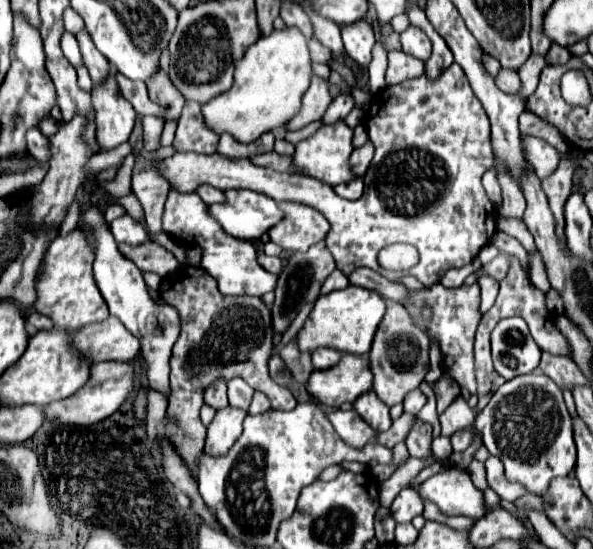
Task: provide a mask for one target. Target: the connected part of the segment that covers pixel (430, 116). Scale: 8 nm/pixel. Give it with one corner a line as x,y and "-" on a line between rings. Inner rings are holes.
453,63
449,69
445,69
445,73
435,83
427,83
427,77
417,77
417,79
409,79
409,81
381,89
379,93
373,95
373,103
367,113
365,127
369,133
369,141
375,147
375,157
363,177
365,193
357,201
341,199
333,191
333,187
325,185
323,181
303,177
297,173
279,173
273,169
257,167
249,159
231,159
231,157
221,157
217,153
213,155
175,153
173,157
163,159
159,167
161,167
161,173
167,177
169,185
177,187
179,191
195,191
203,183
213,185
221,191
253,189
273,197
275,201
305,203
321,211
331,223
331,231
325,239
325,245
331,251
337,263
337,269
345,275
349,275
357,267
369,267
391,281
405,275
413,275
423,285
433,285
443,277
447,269
463,267
471,263
481,251
481,247
485,247
495,233
497,211
493,209
493,203
489,201
481,185
483,173
493,165
495,159
493,159
491,141
489,141
487,113
481,101
477,101
463,69
457,63
-
393,243
413,245
419,251
419,263
403,273
393,273
379,267
379,261
377,261
379,251

